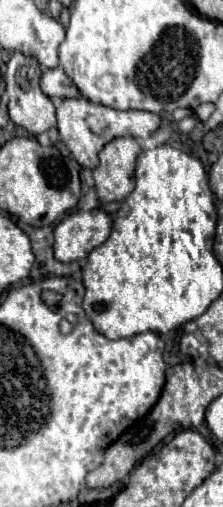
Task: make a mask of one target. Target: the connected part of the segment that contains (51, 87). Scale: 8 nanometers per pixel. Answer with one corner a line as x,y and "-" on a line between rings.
52,68
52,70
44,70
40,76
40,88
46,96
50,96
52,100
62,100
62,98
76,98
80,96
78,88
74,86
74,82
64,74
62,68

